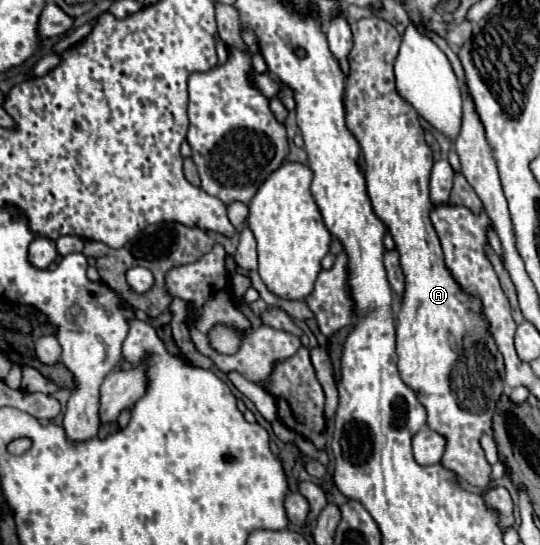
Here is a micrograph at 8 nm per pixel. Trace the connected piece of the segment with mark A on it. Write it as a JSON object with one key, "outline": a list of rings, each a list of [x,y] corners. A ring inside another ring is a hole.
{"outline":[[[371,16],[371,18],[361,18],[357,20],[355,24],[351,24],[351,32],[353,32],[353,50],[349,54],[349,64],[351,64],[351,72],[347,76],[347,94],[345,94],[345,110],[347,110],[347,128],[353,132],[353,136],[357,138],[357,142],[361,144],[361,150],[363,150],[363,158],[365,158],[365,178],[367,178],[367,192],[369,192],[369,198],[371,198],[371,204],[373,204],[373,212],[379,216],[379,220],[387,226],[389,234],[393,236],[395,240],[395,248],[399,252],[399,260],[401,260],[401,270],[405,274],[405,292],[403,292],[403,298],[401,298],[401,310],[397,314],[397,356],[399,356],[399,362],[397,362],[397,368],[399,368],[399,374],[403,378],[403,382],[407,386],[411,386],[415,392],[417,392],[417,398],[419,402],[425,406],[427,410],[427,424],[431,430],[443,434],[447,438],[447,450],[443,454],[443,460],[441,464],[449,470],[453,470],[459,478],[463,478],[465,482],[469,482],[471,486],[491,486],[491,490],[487,492],[485,496],[485,502],[495,508],[499,512],[499,518],[501,518],[501,528],[507,528],[511,524],[515,524],[513,520],[513,502],[511,502],[511,496],[505,488],[497,488],[491,484],[489,480],[489,472],[491,472],[491,466],[487,464],[485,460],[485,454],[479,446],[479,438],[481,434],[485,434],[489,428],[491,428],[491,418],[493,418],[493,412],[497,408],[497,402],[499,398],[503,396],[503,390],[505,390],[505,368],[503,368],[503,356],[499,356],[499,348],[491,336],[491,332],[487,332],[487,316],[483,316],[483,302],[477,298],[477,296],[471,296],[467,292],[463,292],[463,288],[459,288],[457,280],[451,276],[449,268],[445,266],[445,260],[443,260],[443,250],[441,250],[441,242],[439,242],[439,236],[431,224],[431,210],[433,210],[433,204],[429,200],[429,174],[431,174],[431,168],[433,168],[433,152],[431,148],[425,144],[425,138],[423,138],[423,128],[421,128],[421,122],[419,122],[419,114],[397,94],[395,90],[395,76],[393,76],[393,62],[395,62],[395,56],[397,56],[397,50],[399,50],[399,44],[401,44],[401,34],[397,32],[397,28],[393,24],[389,24],[387,20],[383,18],[377,18],[377,16]]]}

